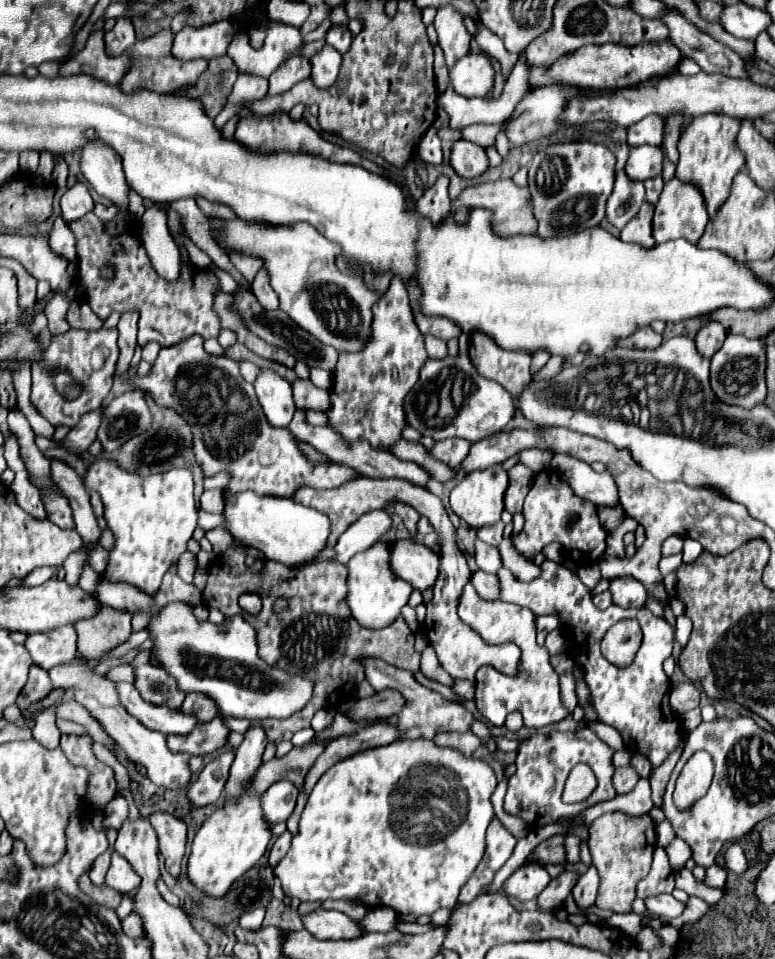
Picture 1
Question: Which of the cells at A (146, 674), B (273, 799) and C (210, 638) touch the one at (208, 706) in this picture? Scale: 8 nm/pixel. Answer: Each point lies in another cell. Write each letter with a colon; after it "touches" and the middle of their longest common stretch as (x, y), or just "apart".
A: touches (183, 701)
B: apart
C: touches (207, 696)

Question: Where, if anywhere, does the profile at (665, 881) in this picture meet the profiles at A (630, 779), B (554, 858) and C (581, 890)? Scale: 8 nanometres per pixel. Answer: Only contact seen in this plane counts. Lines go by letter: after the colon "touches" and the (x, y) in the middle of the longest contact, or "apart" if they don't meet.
A: apart
B: apart
C: apart

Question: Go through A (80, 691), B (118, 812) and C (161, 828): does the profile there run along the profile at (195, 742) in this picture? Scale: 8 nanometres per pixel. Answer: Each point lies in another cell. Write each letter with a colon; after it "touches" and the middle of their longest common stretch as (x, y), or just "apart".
A: touches (174, 752)
B: apart
C: apart

